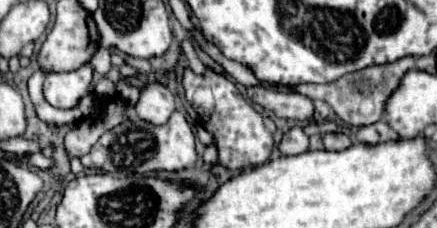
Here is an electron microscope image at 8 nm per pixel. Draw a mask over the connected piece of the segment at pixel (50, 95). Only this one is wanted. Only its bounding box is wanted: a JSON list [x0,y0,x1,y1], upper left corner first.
[44,63,90,109]

